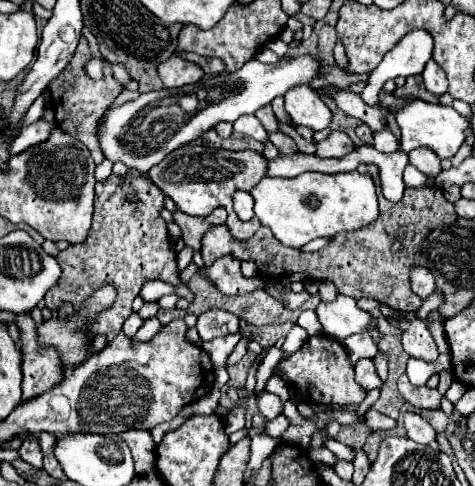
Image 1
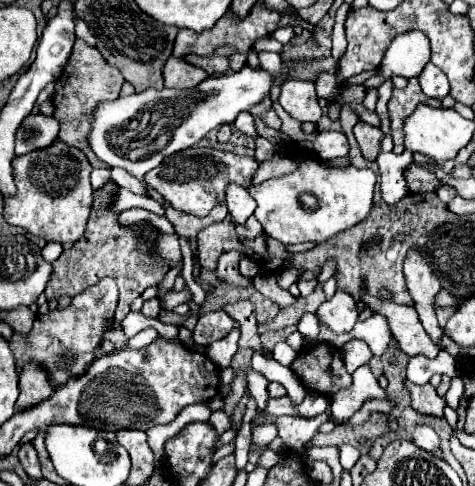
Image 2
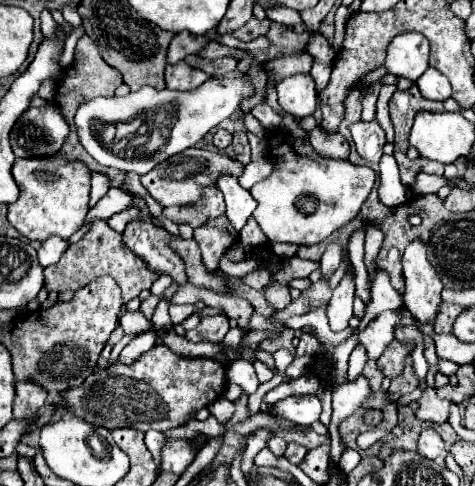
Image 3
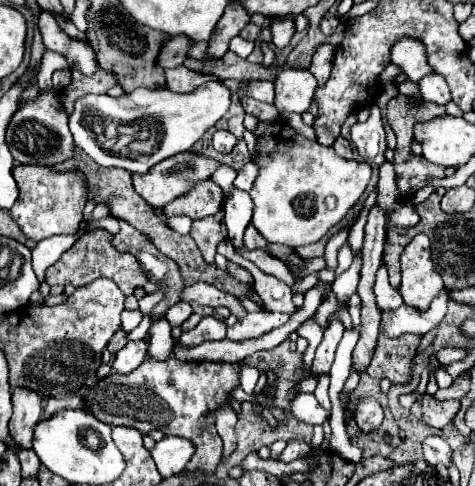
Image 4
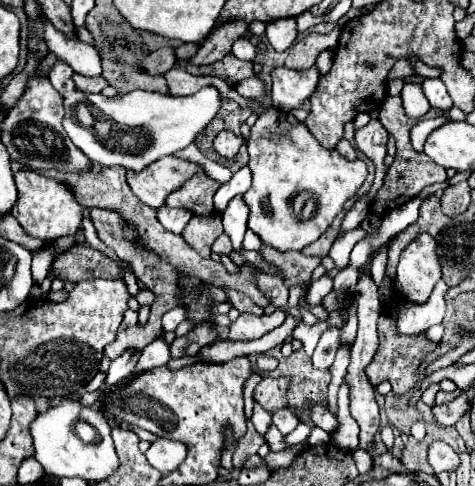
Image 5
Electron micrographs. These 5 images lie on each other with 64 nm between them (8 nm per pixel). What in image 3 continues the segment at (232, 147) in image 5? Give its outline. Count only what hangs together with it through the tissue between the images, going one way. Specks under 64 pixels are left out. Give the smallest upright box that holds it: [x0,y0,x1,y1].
[212,130,232,150]

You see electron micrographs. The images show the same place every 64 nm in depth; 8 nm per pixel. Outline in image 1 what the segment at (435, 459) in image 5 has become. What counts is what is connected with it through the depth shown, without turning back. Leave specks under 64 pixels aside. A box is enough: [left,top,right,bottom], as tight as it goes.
[404,412,436,446]

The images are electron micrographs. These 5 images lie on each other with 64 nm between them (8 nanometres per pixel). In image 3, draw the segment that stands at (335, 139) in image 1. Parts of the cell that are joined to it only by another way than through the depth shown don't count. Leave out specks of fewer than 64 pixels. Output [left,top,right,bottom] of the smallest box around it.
[308,128,350,158]

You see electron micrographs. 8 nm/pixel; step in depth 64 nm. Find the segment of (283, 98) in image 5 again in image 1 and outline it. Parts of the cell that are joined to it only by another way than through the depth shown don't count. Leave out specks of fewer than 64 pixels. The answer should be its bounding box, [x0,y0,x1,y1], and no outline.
[284,84,332,130]

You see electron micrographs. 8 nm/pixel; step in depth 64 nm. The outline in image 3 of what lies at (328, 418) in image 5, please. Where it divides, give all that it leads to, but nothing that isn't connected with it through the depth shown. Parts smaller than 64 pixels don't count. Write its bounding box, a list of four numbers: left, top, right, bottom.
[276,394,322,426]

